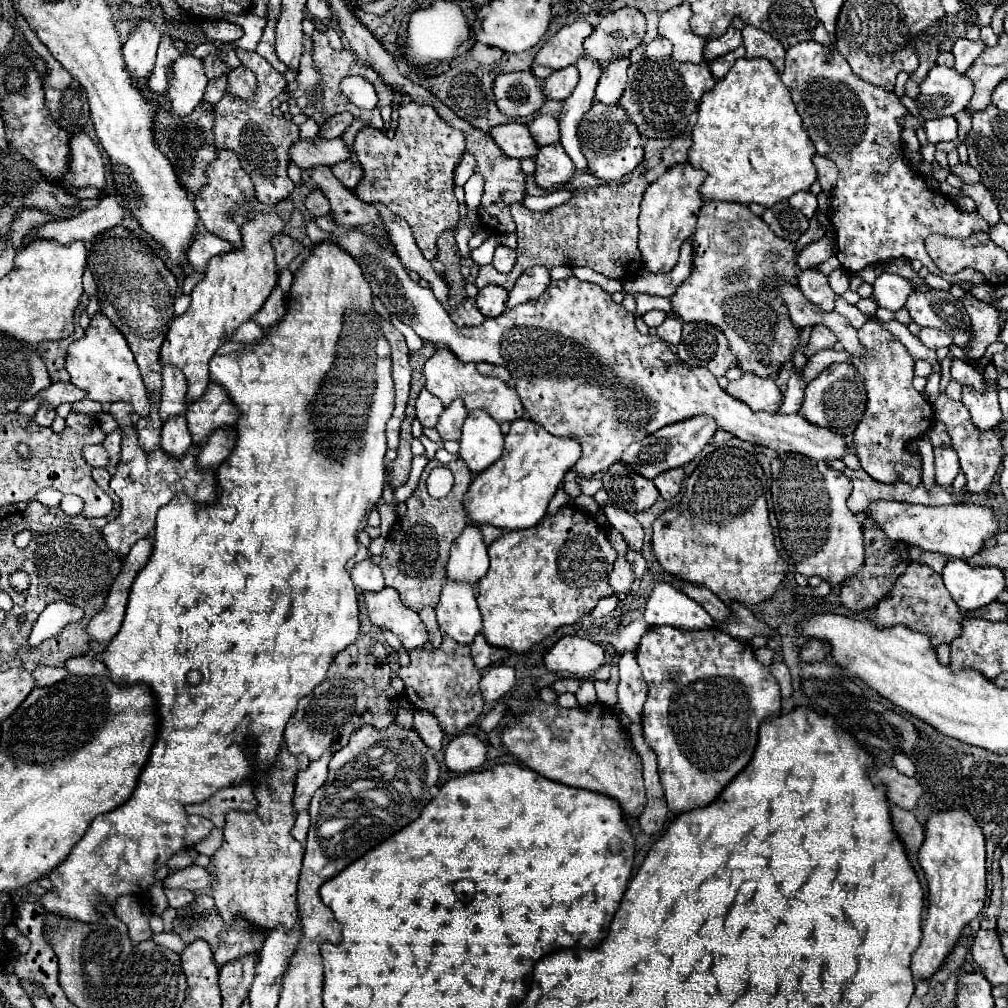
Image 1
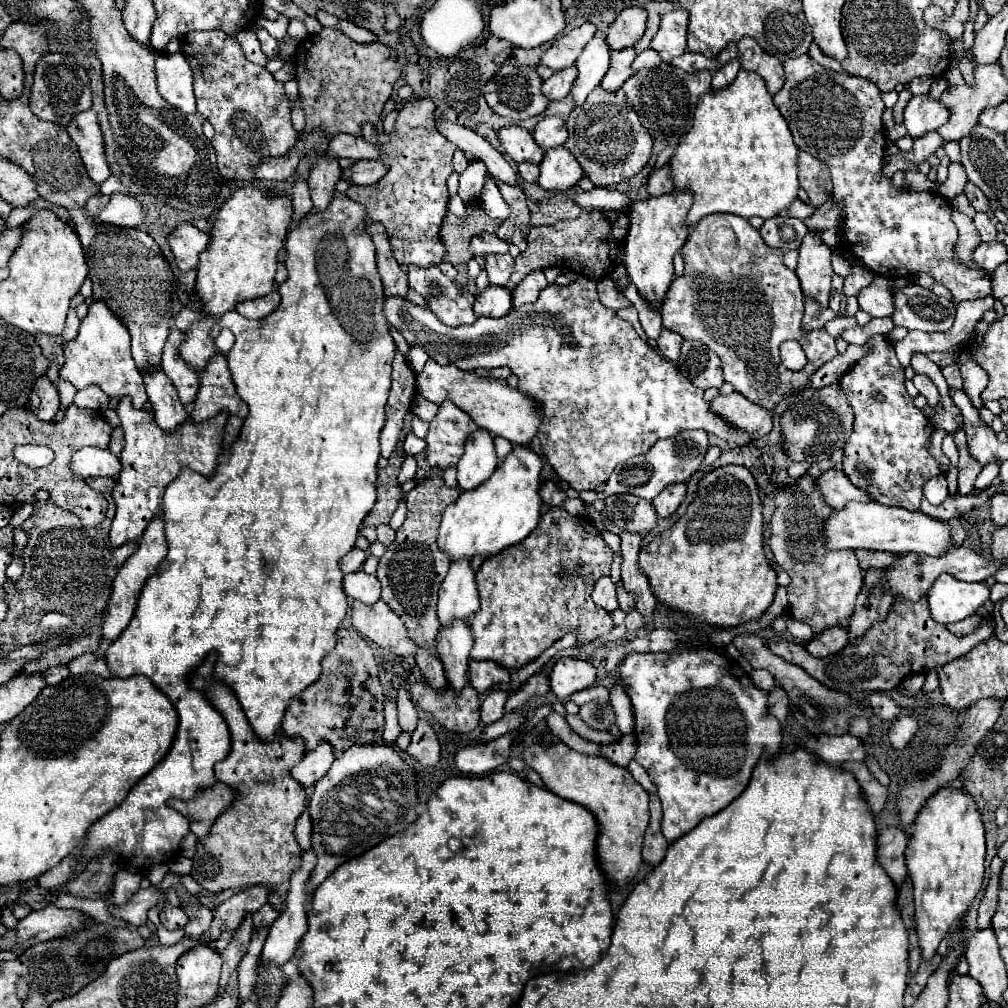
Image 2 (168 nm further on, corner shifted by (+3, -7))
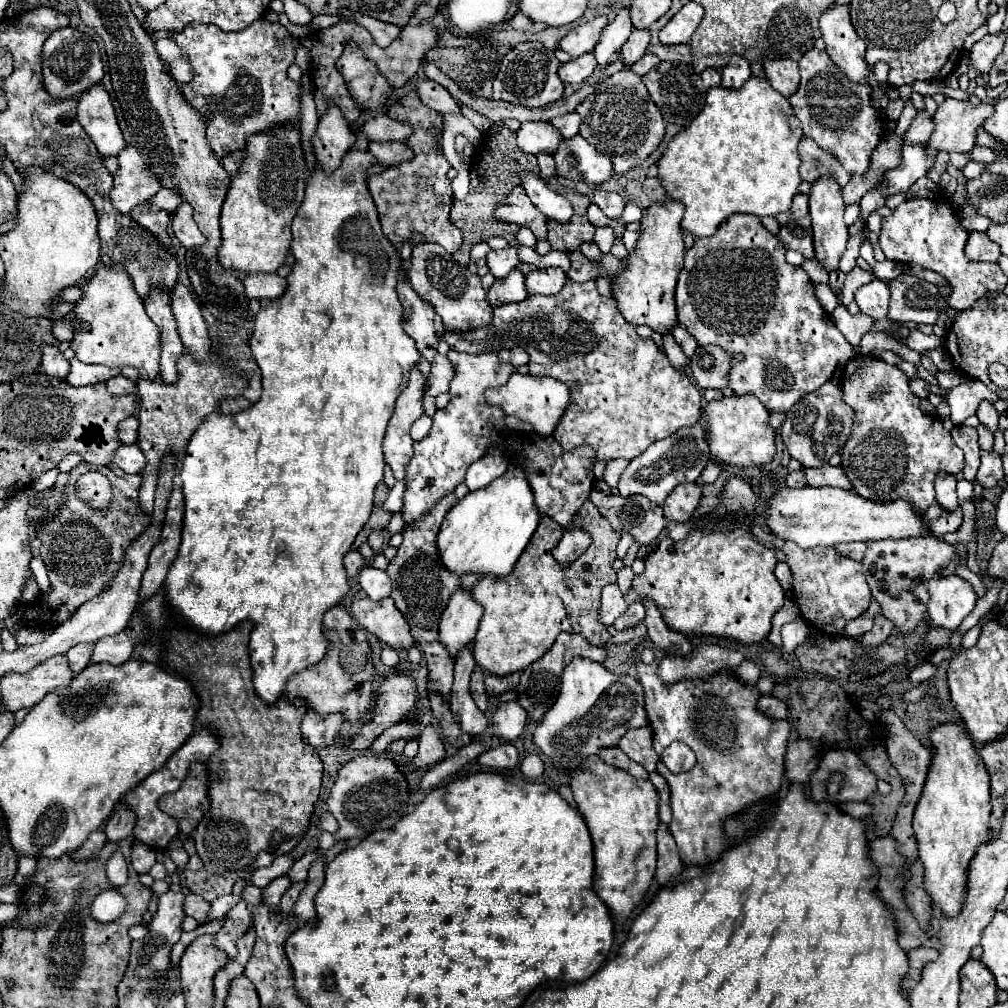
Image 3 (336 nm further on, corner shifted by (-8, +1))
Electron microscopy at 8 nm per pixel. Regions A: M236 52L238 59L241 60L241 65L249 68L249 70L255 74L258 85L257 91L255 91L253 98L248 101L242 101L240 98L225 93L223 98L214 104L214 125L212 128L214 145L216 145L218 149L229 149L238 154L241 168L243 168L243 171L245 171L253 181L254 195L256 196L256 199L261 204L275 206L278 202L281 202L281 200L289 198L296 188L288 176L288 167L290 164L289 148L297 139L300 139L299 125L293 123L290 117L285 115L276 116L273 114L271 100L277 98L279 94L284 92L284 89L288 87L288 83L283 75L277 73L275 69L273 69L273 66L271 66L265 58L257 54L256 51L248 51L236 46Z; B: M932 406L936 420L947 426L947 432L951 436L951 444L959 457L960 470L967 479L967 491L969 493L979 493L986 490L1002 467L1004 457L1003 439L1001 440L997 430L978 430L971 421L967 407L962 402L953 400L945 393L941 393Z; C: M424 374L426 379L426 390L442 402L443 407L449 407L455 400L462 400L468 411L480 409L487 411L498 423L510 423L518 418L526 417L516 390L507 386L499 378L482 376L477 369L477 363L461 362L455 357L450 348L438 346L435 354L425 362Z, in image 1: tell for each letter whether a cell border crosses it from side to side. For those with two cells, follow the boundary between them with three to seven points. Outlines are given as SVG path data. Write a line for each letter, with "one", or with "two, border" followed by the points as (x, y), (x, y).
A: one
B: one
C: one

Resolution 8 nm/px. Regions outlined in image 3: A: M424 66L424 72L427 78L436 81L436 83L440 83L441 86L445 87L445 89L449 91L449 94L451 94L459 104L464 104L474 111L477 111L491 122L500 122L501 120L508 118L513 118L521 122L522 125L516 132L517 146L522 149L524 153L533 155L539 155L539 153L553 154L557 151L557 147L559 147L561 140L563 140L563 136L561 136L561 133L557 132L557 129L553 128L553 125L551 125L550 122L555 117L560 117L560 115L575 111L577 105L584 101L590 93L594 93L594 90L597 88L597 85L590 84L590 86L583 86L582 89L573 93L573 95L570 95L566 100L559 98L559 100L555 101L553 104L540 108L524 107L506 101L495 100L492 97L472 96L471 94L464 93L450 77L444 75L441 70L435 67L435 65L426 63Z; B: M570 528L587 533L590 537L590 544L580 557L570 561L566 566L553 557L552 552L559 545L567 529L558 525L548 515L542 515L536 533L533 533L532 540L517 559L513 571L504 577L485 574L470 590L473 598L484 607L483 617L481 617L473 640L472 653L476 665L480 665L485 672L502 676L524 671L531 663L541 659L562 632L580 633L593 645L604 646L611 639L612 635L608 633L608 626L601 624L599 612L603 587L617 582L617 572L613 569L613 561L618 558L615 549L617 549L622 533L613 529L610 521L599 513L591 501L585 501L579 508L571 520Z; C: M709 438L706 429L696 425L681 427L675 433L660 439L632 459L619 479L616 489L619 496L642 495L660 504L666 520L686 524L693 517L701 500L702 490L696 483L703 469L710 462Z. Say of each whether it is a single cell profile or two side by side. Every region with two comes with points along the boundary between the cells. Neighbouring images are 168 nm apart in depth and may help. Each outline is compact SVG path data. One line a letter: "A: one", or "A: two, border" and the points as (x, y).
A: two, border (549, 122), (526, 120), (522, 124)
B: one
C: two, border (695, 482), (687, 481), (678, 484), (661, 504)

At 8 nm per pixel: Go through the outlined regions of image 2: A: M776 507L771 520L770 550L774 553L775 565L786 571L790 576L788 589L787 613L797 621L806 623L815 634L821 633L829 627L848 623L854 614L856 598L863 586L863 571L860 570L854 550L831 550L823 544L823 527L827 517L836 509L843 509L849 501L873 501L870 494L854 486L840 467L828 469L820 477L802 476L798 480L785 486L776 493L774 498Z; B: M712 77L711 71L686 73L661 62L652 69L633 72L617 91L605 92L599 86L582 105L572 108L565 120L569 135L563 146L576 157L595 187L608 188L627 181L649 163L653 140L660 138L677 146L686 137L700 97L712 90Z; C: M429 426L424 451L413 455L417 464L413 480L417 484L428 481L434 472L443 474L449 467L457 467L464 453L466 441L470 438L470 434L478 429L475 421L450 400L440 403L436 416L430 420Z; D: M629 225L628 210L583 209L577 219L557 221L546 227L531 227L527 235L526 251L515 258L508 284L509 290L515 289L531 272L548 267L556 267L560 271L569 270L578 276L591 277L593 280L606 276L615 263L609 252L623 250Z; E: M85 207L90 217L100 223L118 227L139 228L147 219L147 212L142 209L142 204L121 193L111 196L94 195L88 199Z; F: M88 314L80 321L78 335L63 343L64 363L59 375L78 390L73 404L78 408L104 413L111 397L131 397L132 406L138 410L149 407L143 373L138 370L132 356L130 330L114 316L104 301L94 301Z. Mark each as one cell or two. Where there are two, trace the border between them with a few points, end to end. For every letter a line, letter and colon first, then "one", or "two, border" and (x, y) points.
A: two, border (815, 478), (815, 484), (821, 496), (832, 510)
B: two, border (622, 88), (639, 121), (653, 139)
C: one
D: one
E: two, border (110, 196), (108, 202), (95, 217)
F: two, border (78, 390), (89, 384), (96, 384), (110, 398)

